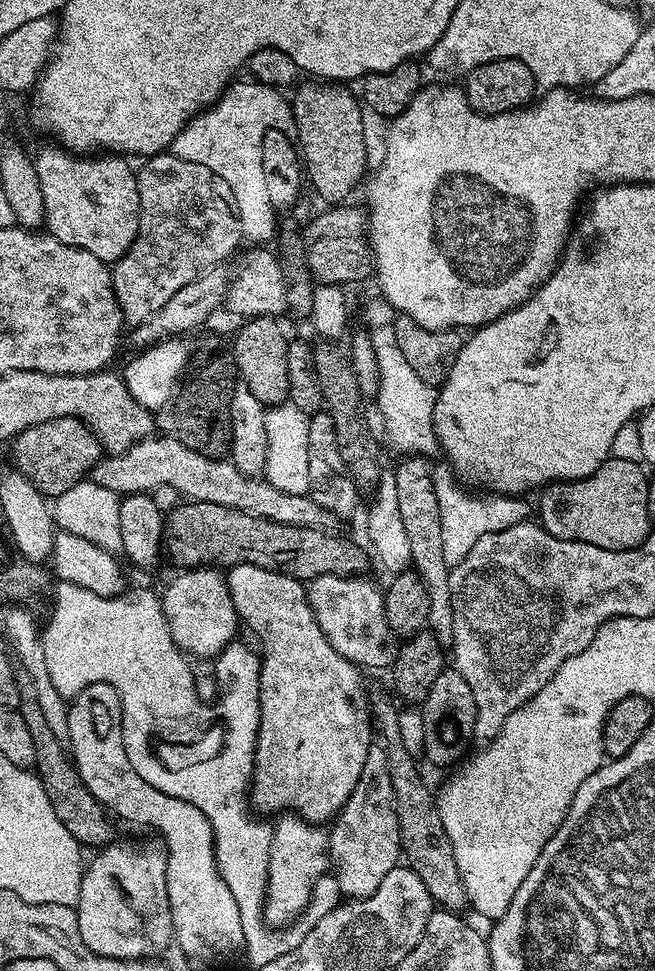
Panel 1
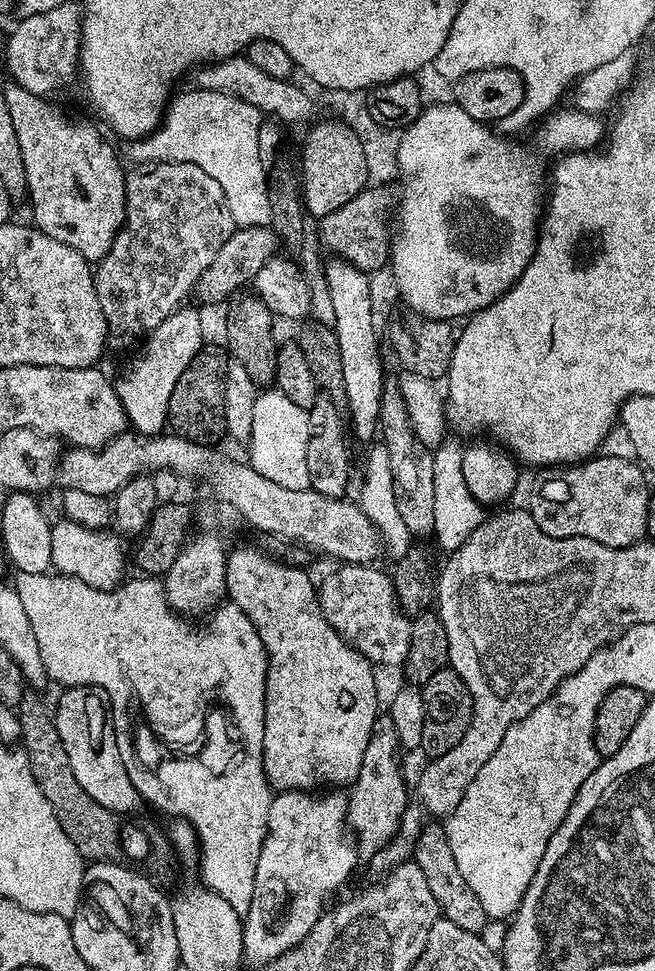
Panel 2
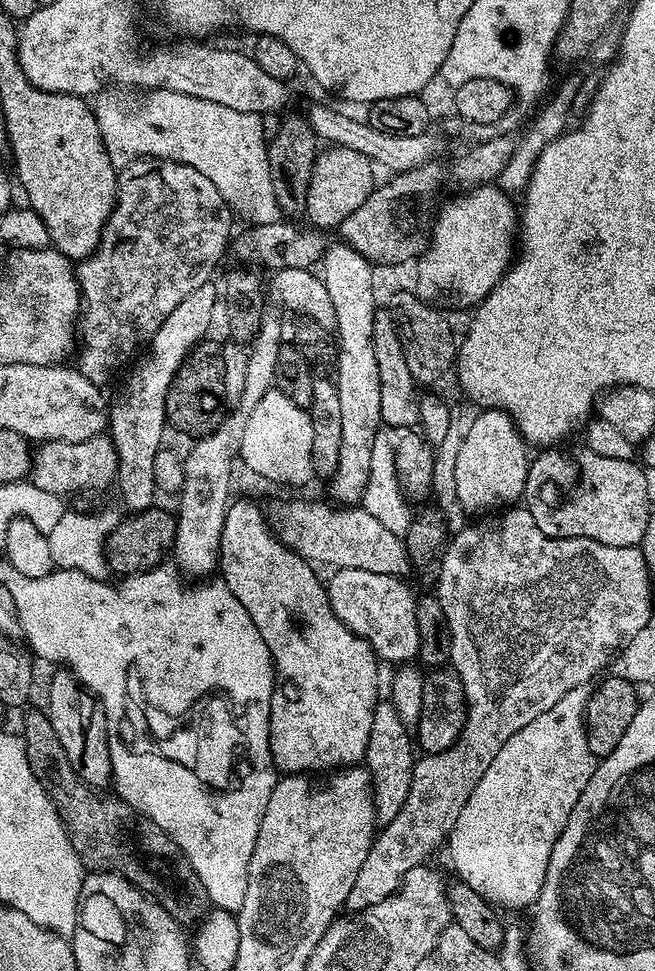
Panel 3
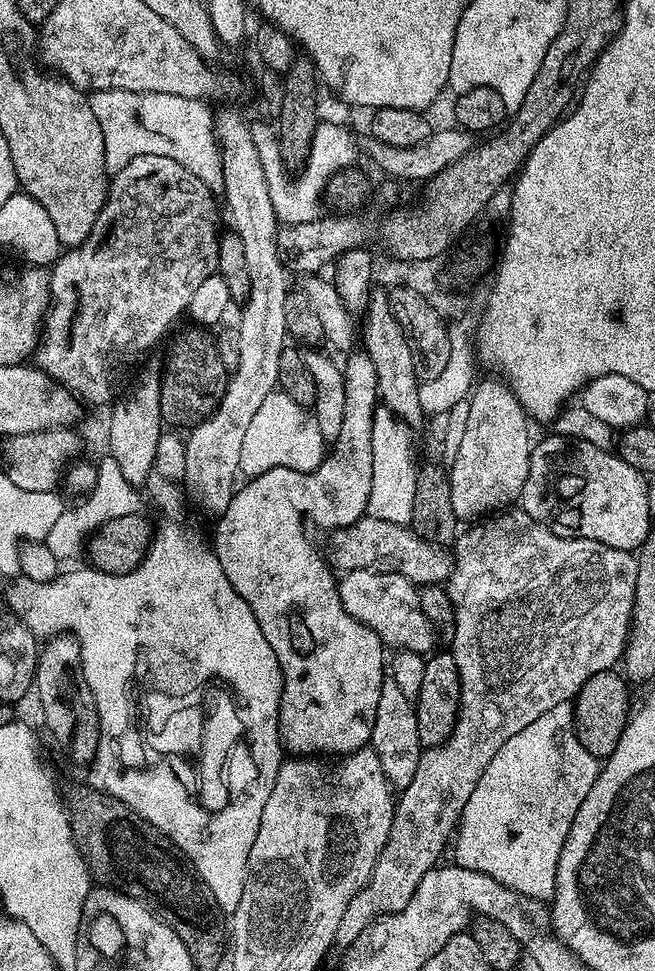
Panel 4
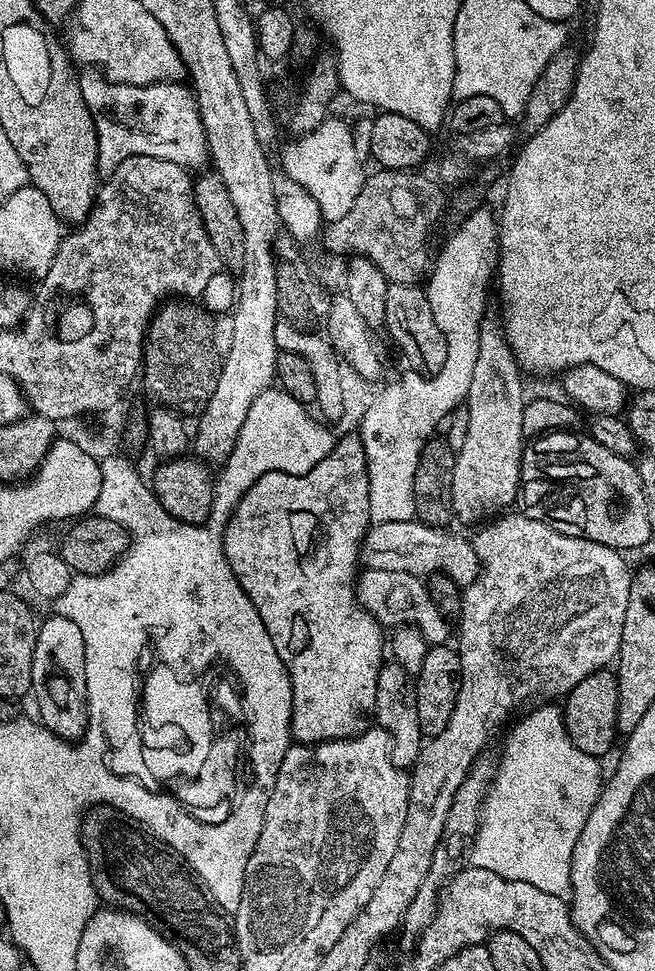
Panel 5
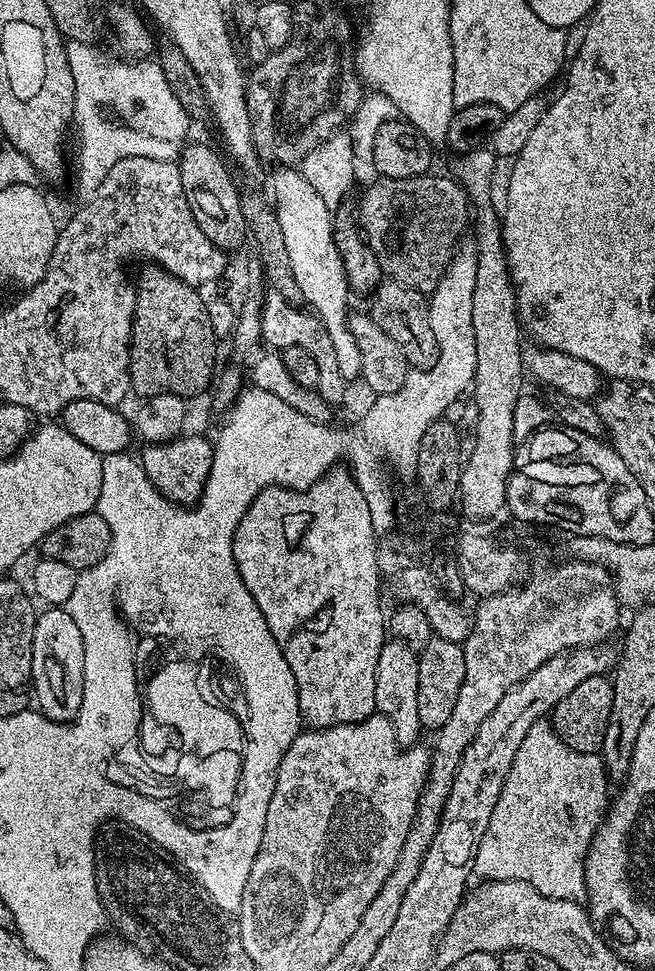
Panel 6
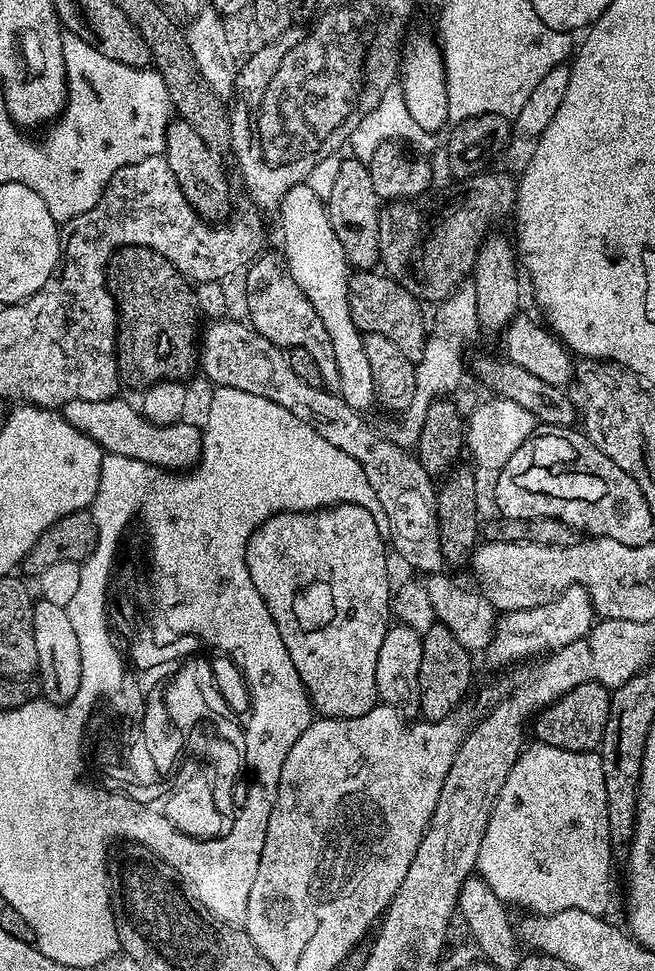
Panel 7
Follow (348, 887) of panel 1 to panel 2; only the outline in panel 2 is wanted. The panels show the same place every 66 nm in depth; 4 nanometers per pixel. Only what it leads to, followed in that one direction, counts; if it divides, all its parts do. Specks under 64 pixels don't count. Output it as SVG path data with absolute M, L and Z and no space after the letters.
M386 714L377 715L370 742L366 742L366 754L362 754L362 770L351 785L348 796L347 825L359 855L371 858L380 848L385 848L400 831L400 818L410 806L410 788L404 785L404 772L400 769L402 749L398 742L398 730Z

